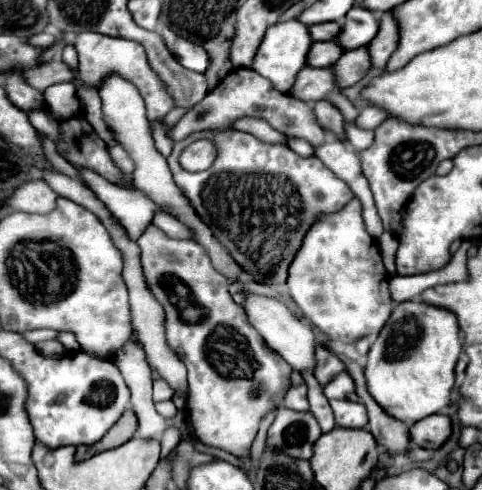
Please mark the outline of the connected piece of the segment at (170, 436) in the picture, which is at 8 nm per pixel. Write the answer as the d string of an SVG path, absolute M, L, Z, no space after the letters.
M175 427L167 428L161 438L160 460L165 458L181 440L181 432Z

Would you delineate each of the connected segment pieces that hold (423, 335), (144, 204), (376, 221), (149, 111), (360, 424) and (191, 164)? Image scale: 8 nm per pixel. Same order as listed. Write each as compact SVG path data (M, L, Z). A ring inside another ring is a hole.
M422 300L400 302L368 352L368 364L364 368L368 390L394 418L416 422L436 414L450 404L454 366L460 352L462 344L458 342L458 320L454 312Z
M76 168L80 178L98 194L102 202L108 204L108 208L122 220L122 224L128 228L128 232L138 240L142 236L142 228L150 224L156 211L164 211L137 188L125 189L106 178L94 174L88 168ZM138 202L138 204L136 204Z
M330 140L316 148L316 156L324 162L324 166L328 166L340 180L344 180L352 188L352 192L364 206L364 220L366 220L368 232L374 238L378 238L384 228L382 228L380 216L376 212L368 180L362 176L358 154L348 144L340 142L340 140Z
M82 32L76 36L74 40L74 48L78 52L78 60L80 60L80 80L86 84L94 84L98 86L98 80L102 80L104 76L108 76L110 72L118 72L120 76L124 76L126 80L134 82L136 88L140 90L144 102L146 102L146 116L150 122L162 118L164 114L168 114L174 104L170 100L170 96L166 94L162 82L158 80L158 76L150 70L148 62L146 62L146 54L144 48L134 42L134 40L126 40L126 38L112 38L112 36L102 36L96 32Z
M330 400L330 406L334 410L336 426L344 426L344 428L366 428L368 426L366 408L362 404L348 402L348 400Z
M208 140L192 142L180 156L182 168L186 168L190 172L206 170L206 168L210 168L212 162L214 162L214 144Z

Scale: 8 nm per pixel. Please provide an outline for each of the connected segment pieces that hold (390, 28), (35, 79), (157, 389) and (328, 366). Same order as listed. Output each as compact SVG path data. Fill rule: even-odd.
M378 12L376 14L380 28L378 34L374 36L374 40L370 44L366 44L372 68L386 68L386 60L390 58L390 54L394 52L396 44L398 44L398 28L394 24L392 12Z
M52 60L48 64L38 66L38 68L30 68L22 76L28 86L32 86L40 92L44 92L48 86L52 86L56 82L70 82L72 80L70 68L60 60Z
M156 378L154 380L154 400L168 400L172 396L174 396L174 392L170 390L170 386L162 378Z
M316 346L314 358L316 358L314 376L320 382L320 386L326 386L332 378L336 378L344 370L344 364L332 352L326 352L326 348L322 346Z

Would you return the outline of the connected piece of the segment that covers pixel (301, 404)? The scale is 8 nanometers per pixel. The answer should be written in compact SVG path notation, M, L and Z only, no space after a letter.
M306 384L290 386L290 390L288 390L286 396L284 396L284 406L286 406L286 408L292 408L292 410L306 412L306 410L308 410L306 392L308 392L308 386L306 386Z

